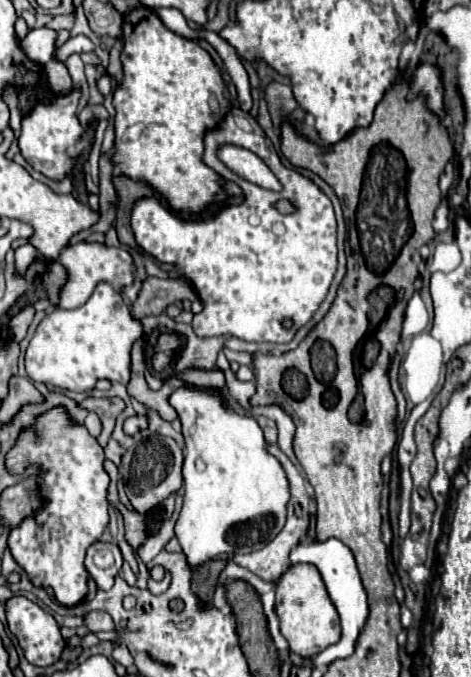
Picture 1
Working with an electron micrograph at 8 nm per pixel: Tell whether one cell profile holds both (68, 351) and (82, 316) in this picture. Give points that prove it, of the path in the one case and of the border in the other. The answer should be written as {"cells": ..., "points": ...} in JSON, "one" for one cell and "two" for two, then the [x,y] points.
{"cells":"one","points":[[70,333]]}

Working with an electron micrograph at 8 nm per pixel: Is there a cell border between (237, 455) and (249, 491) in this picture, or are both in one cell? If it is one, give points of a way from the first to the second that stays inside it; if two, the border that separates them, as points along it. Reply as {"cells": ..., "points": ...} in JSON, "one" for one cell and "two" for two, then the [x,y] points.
{"cells":"one","points":[[244,471]]}

